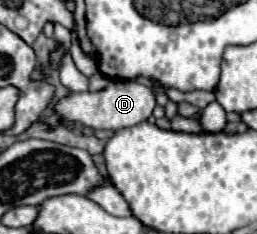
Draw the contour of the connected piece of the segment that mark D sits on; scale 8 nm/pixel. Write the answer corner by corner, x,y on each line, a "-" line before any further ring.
111,80
109,86
101,92
71,92
55,104
53,112
61,118
63,124
79,122
81,126
91,126
95,130
121,130
145,122
154,108
155,94
147,86
129,80

